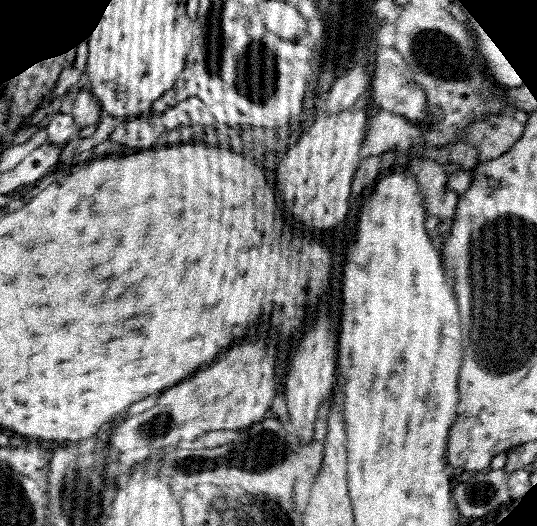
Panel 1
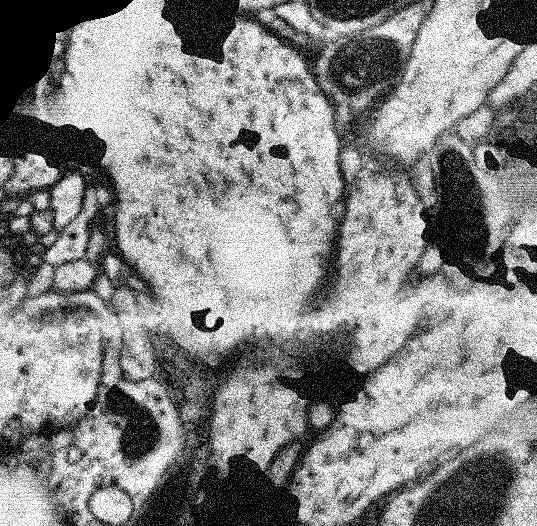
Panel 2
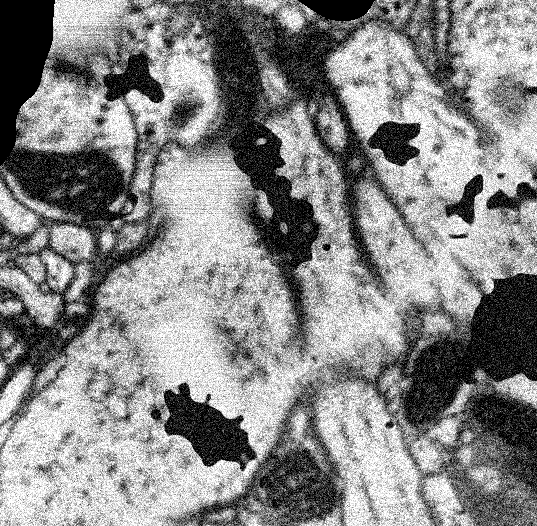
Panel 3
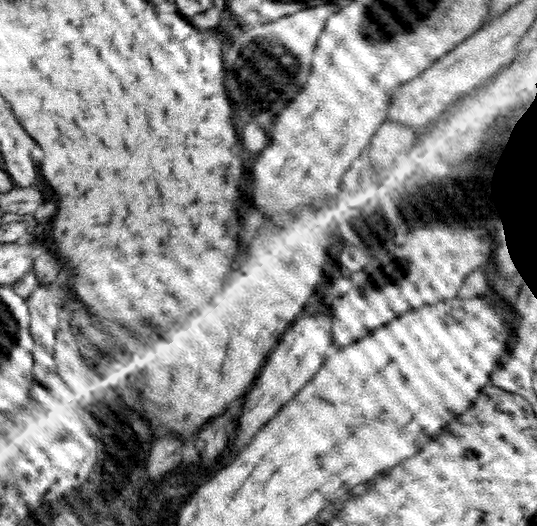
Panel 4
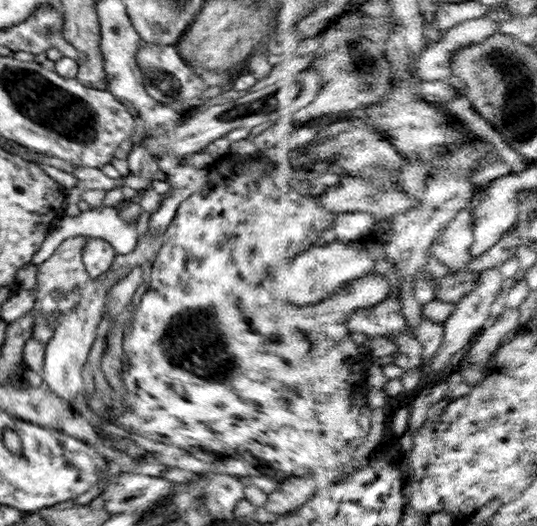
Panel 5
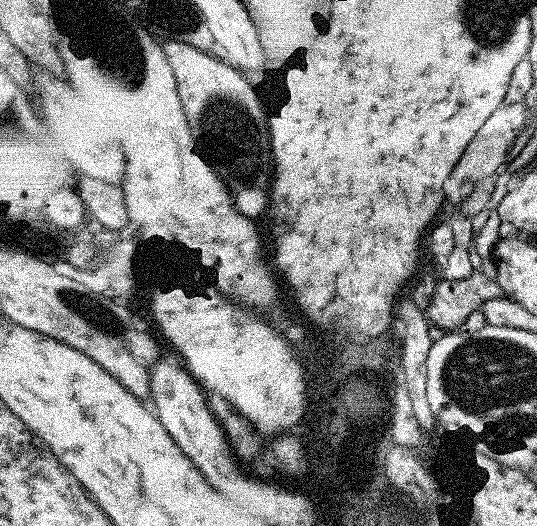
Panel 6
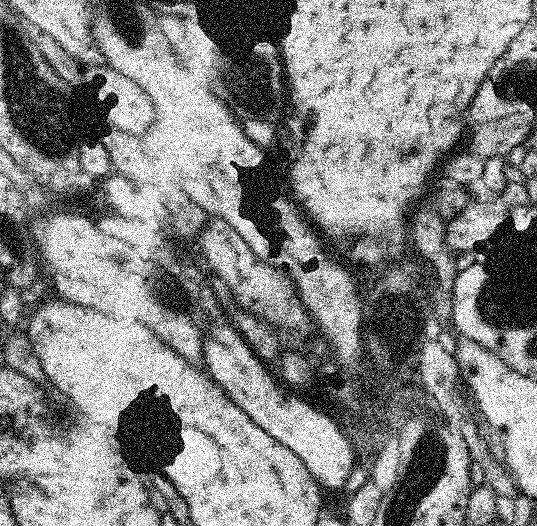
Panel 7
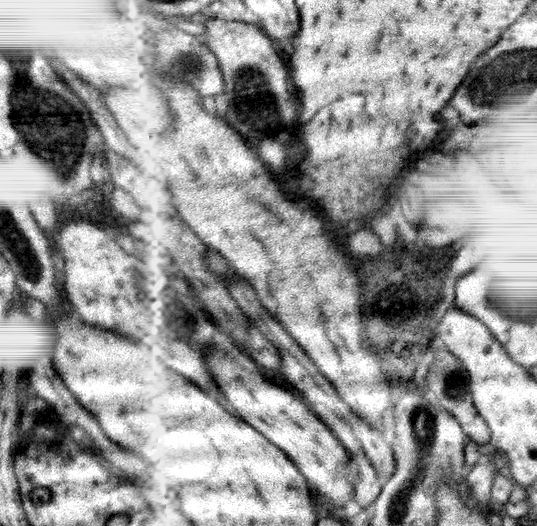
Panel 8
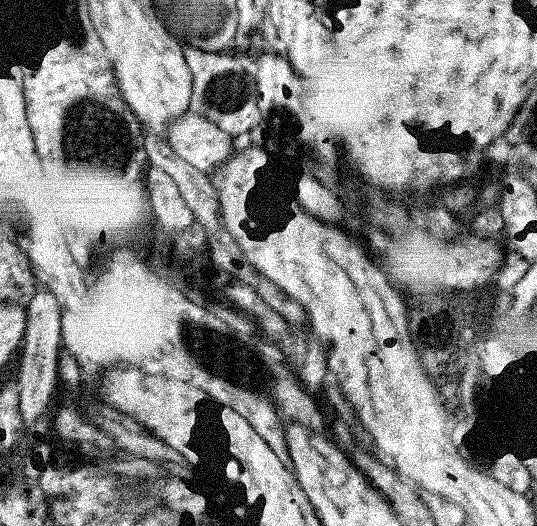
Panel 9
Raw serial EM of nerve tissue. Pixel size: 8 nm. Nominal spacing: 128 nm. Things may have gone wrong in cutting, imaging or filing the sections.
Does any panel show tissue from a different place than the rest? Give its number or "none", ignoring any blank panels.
5

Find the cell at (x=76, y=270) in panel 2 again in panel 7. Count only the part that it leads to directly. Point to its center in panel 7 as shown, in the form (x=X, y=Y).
(x=476, y=226)

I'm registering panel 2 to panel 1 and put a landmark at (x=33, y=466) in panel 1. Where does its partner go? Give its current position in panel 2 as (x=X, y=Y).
(x=320, y=44)

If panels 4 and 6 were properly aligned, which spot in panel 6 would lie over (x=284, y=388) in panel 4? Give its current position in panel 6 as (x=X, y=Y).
(x=181, y=423)

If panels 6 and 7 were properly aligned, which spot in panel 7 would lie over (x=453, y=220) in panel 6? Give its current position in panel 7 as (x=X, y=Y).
(x=489, y=145)

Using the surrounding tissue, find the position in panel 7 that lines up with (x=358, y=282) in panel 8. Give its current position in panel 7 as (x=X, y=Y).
(x=363, y=282)

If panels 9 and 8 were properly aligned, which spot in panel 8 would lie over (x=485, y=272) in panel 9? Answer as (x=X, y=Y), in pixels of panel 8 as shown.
(x=443, y=228)

